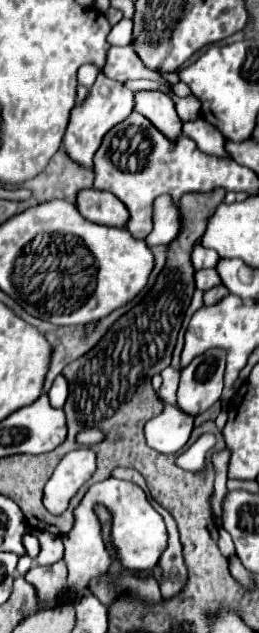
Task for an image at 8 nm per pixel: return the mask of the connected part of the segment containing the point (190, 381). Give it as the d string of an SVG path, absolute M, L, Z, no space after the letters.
M220 347L194 357L180 375L178 407L190 415L198 415L214 405L222 395L224 367L226 351Z

